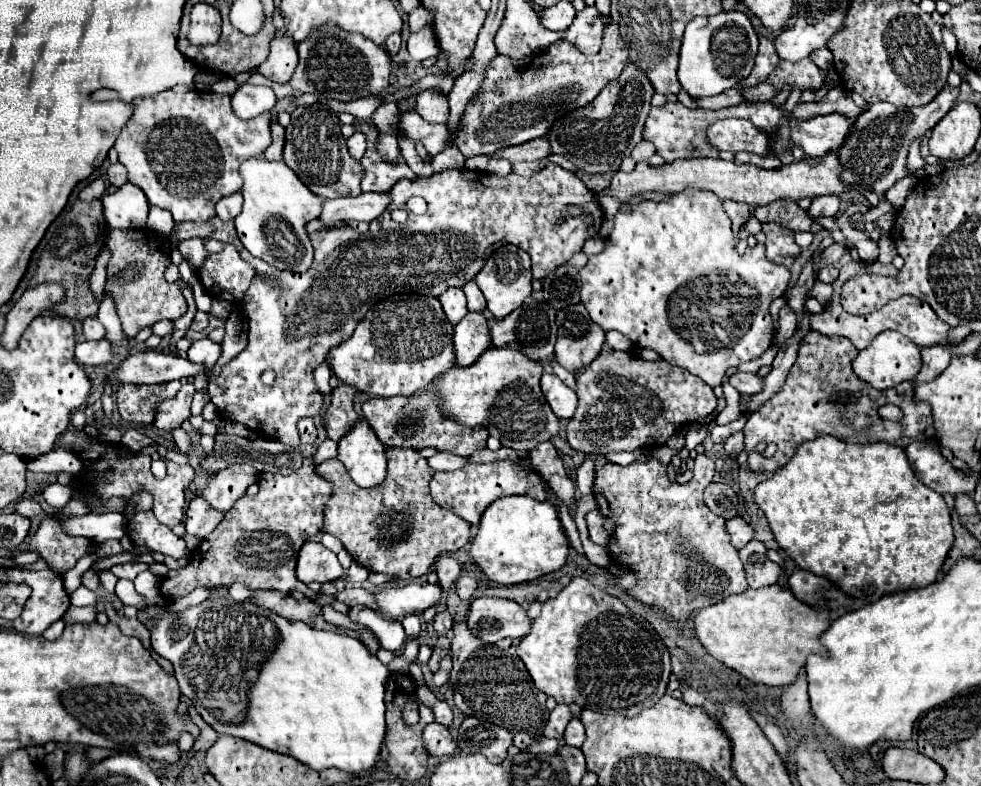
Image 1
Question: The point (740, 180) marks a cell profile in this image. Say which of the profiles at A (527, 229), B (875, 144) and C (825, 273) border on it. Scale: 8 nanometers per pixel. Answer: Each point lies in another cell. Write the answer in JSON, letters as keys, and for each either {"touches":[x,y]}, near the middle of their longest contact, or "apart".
{"A":{"touches":[593,195]},"B":{"touches":[839,172]},"C":"apart"}

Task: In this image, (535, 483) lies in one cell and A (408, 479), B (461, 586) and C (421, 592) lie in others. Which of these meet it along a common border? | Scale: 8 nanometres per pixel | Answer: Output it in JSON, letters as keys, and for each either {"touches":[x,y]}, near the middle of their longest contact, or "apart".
{"A":{"touches":[444,506]},"B":"apart","C":"apart"}

